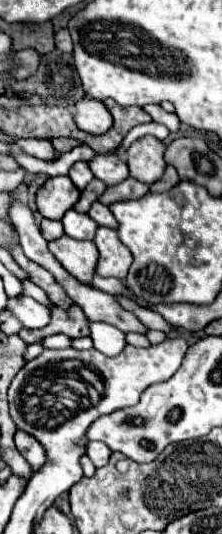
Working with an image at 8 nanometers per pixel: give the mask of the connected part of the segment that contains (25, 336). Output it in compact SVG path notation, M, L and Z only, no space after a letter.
M51 305L49 311L51 311L49 325L43 329L37 329L33 333L19 333L23 341L27 341L31 345L35 341L45 339L47 335L53 335L53 333L65 333L69 337L89 335L89 321L87 321L85 313L81 311L81 307L71 305L69 309L61 309L57 305Z

